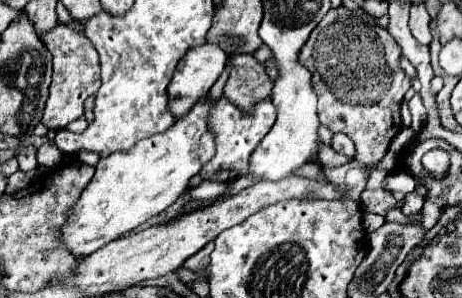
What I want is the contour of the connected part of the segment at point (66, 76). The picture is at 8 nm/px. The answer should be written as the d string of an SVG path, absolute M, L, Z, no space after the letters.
M56 24L54 30L48 30L40 36L50 54L54 56L54 76L50 84L50 96L46 100L42 124L50 130L62 130L72 120L80 118L84 114L84 100L88 96L94 96L100 88L100 66L98 66L98 54L94 50L94 44L78 30Z

